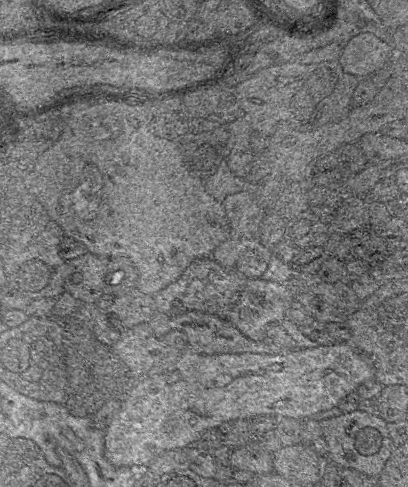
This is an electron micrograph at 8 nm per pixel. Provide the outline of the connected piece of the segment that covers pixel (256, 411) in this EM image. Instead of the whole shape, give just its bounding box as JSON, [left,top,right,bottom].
[105,343,375,469]

